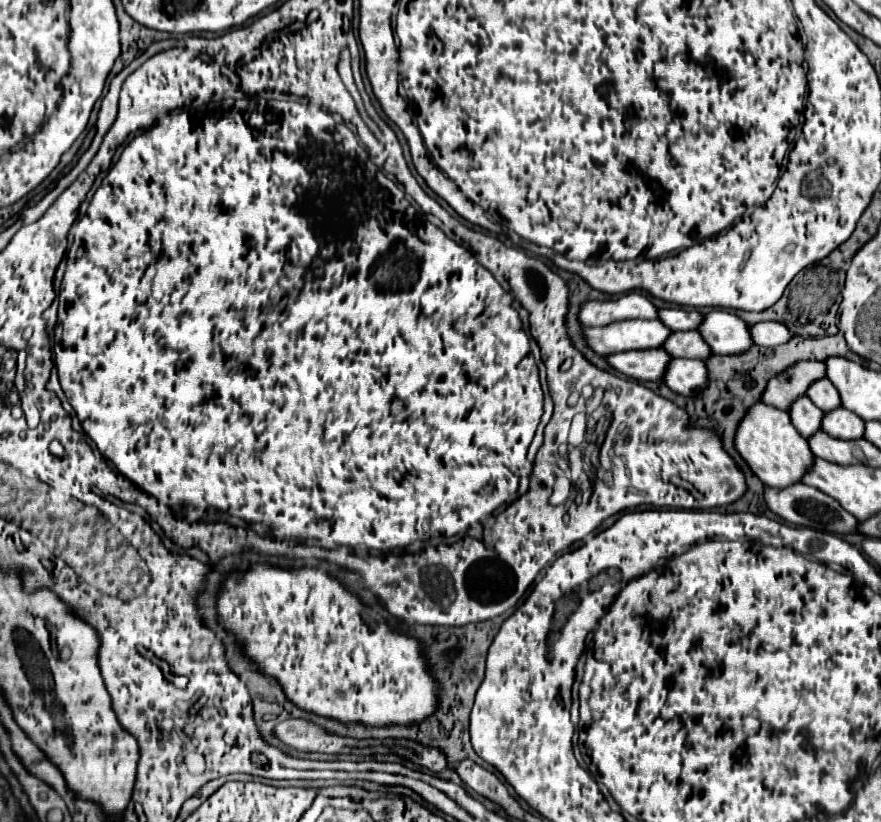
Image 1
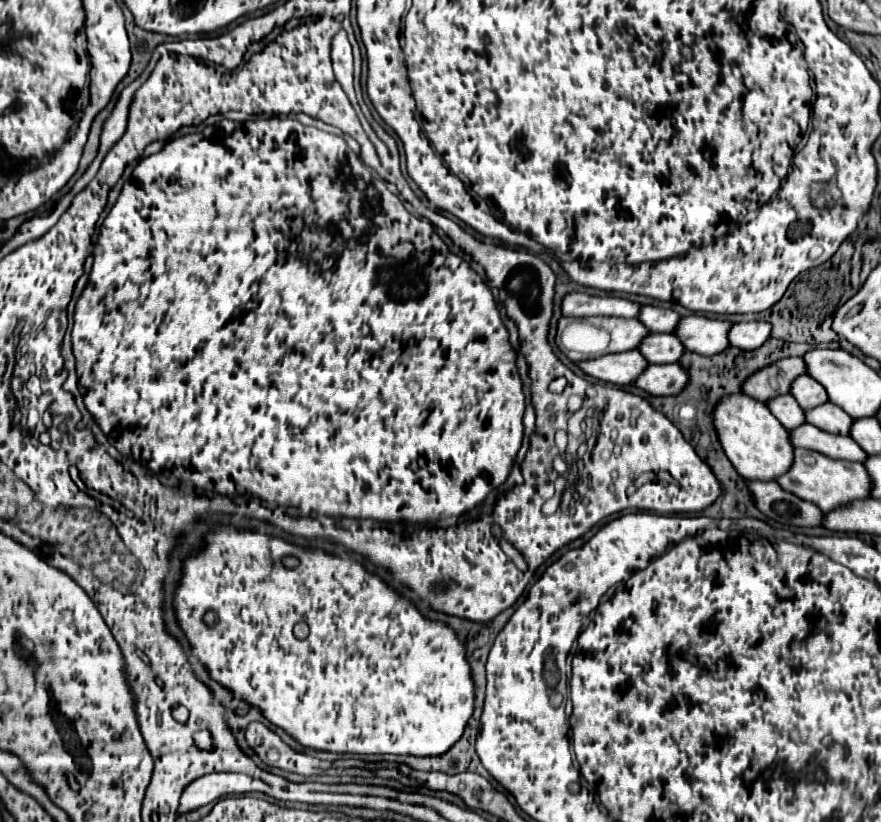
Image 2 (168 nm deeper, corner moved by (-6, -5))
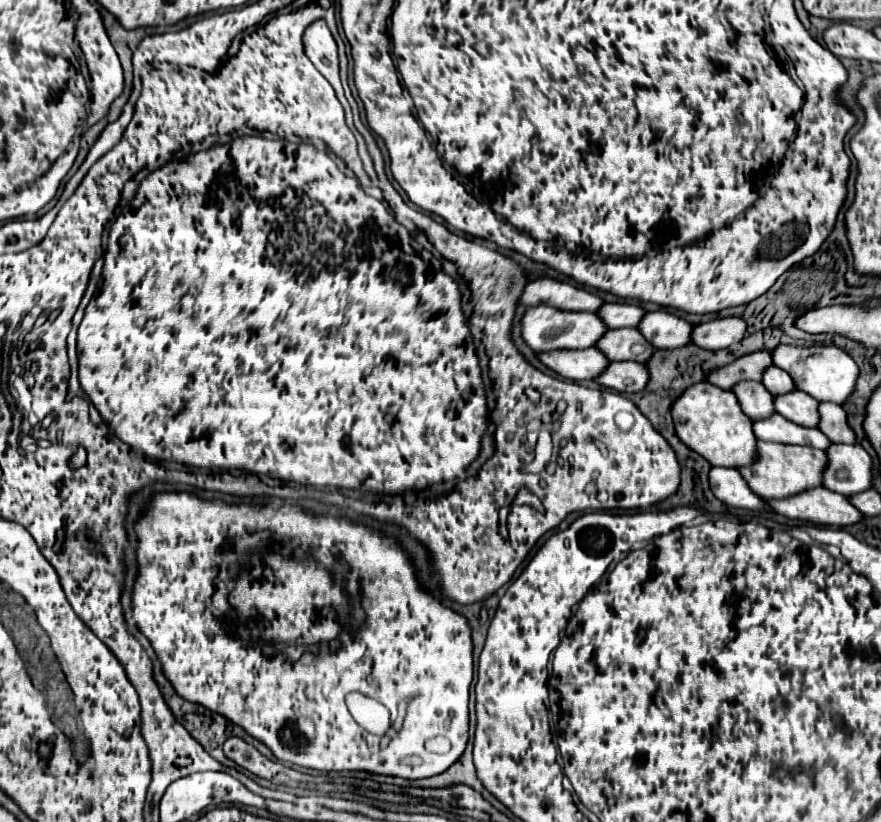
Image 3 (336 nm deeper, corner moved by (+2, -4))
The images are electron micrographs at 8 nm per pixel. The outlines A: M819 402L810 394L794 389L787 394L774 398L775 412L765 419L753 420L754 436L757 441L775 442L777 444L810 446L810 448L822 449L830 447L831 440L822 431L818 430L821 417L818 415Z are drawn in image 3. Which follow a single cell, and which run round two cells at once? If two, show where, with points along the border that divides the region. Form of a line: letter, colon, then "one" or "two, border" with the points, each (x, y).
A: two, border (777, 410), (779, 414), (795, 423), (807, 427), (817, 427)

